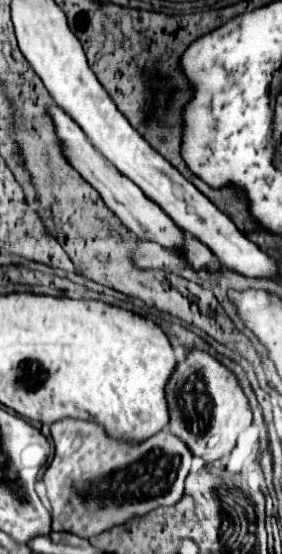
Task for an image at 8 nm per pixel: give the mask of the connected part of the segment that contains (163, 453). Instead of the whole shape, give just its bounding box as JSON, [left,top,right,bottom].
[42,418,192,538]

